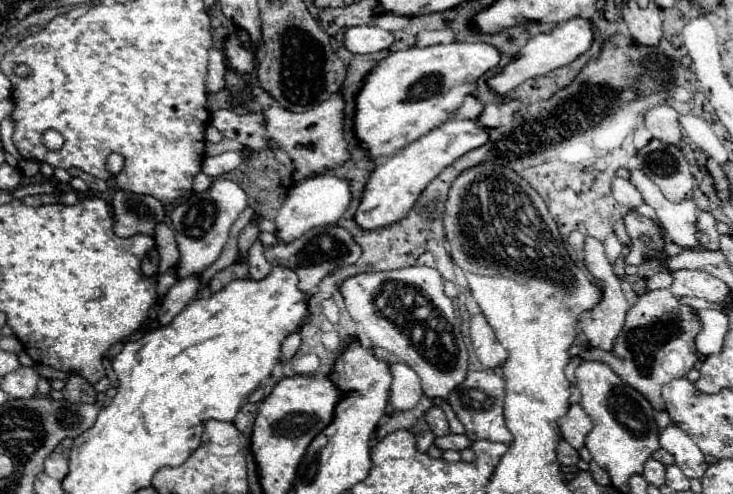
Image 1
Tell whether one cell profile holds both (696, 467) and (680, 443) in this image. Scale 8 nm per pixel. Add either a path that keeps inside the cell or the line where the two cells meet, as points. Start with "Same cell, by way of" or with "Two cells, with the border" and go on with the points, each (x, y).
Same cell, by way of (691, 449)

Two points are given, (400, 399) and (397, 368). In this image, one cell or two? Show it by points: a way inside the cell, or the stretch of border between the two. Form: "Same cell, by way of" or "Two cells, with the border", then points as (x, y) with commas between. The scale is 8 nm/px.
Same cell, by way of (399, 384)

